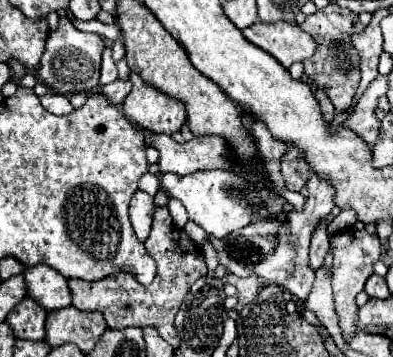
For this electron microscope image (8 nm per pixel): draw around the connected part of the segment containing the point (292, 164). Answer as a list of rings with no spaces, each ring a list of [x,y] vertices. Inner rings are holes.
[[[288,148],[288,152],[282,156],[280,164],[282,164],[282,176],[286,180],[286,188],[300,190],[310,176],[310,168],[306,168],[302,164],[302,156],[298,156],[298,150]]]

